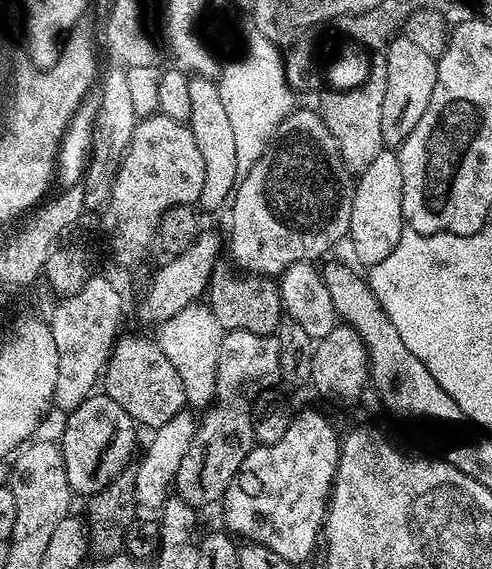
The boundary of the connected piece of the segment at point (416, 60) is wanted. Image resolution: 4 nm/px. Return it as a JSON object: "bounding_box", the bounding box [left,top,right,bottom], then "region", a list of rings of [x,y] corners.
{"bounding_box":[382,34,437,148],"region":[[[405,34],[395,35],[387,43],[384,57],[387,60],[387,90],[383,97],[382,134],[385,145],[396,148],[414,130],[430,102],[437,82],[437,59],[429,56]]]}

